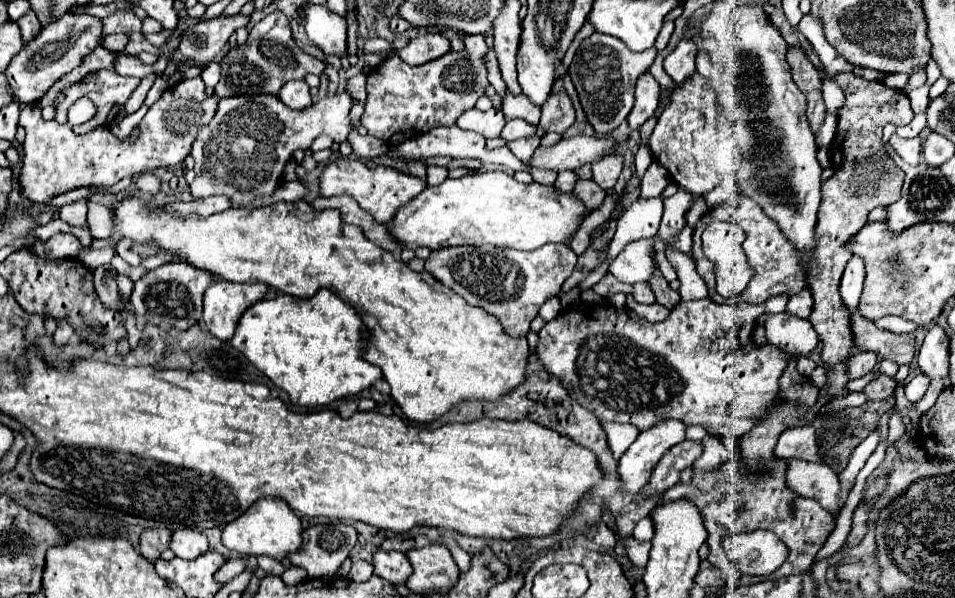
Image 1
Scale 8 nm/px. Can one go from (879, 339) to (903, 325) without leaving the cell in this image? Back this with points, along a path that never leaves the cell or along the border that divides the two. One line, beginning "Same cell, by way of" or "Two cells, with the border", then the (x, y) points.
Two cells, with the border (874, 321), (876, 327), (879, 327), (883, 330), (888, 330), (889, 332), (894, 332), (895, 334), (911, 333)

